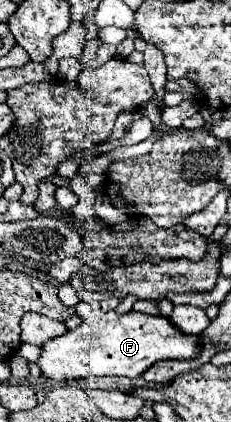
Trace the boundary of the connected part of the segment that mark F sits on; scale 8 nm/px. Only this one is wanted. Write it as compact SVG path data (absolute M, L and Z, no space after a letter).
M97 302L77 304L81 324L41 346L37 366L49 380L65 382L91 376L141 376L151 364L159 360L189 360L197 356L201 344L199 336L185 336L165 316L149 316L141 312L117 314L103 312Z

